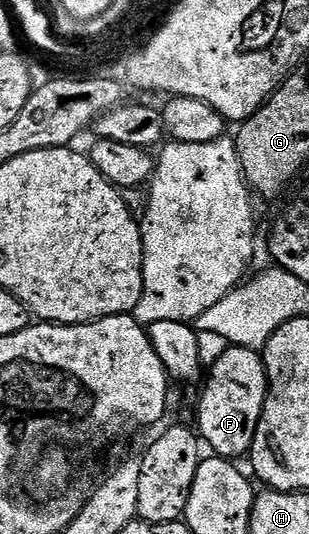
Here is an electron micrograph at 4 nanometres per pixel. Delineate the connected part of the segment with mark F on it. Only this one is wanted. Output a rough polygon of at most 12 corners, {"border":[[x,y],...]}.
{"border":[[230,345],[209,370],[196,429],[216,457],[253,449],[269,377]]}

